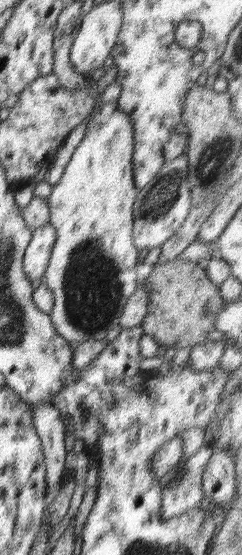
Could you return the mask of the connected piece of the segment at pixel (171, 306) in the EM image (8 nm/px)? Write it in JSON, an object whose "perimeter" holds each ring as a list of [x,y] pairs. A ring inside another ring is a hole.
{"perimeter":[[[178,260],[156,263],[149,277],[143,282],[149,289],[148,311],[141,321],[144,334],[151,335],[159,345],[167,348],[194,347],[208,341],[209,333],[215,329],[219,311],[226,304],[219,286],[212,283],[202,263]]]}

